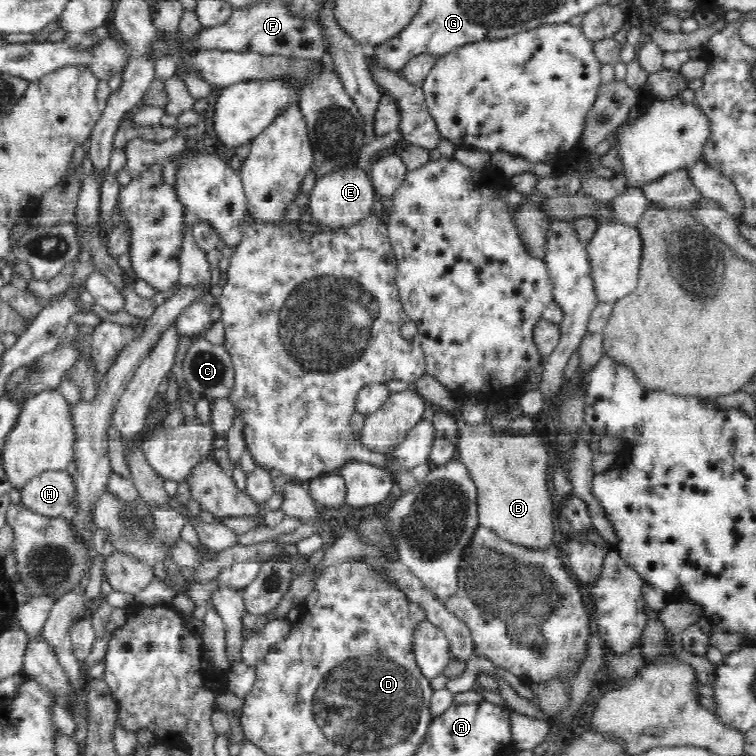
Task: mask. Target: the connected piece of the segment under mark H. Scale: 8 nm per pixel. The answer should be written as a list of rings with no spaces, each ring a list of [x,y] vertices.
[[[45,470],[34,476],[21,488],[21,503],[34,513],[45,517],[57,517],[68,514],[70,503],[76,498],[75,480],[64,470]]]

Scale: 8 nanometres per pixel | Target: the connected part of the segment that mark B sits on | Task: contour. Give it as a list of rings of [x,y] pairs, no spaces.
[[[462,420],[457,422],[458,430],[459,430],[459,440],[457,442],[458,446],[458,458],[461,459],[462,463],[477,488],[477,505],[478,505],[478,520],[479,526],[484,527],[485,529],[490,529],[492,532],[496,533],[496,536],[500,537],[502,541],[508,541],[509,544],[514,544],[516,546],[521,546],[521,548],[526,548],[528,550],[548,550],[554,545],[554,536],[555,533],[558,531],[558,526],[556,520],[552,518],[552,514],[554,514],[554,502],[552,501],[552,495],[548,491],[548,484],[546,483],[546,478],[548,478],[548,466],[552,461],[552,446],[542,440],[542,436],[539,436],[535,433],[530,433],[526,435],[522,434],[514,434],[510,429],[507,431],[498,431],[498,429],[494,429],[494,424],[490,420],[483,420],[476,426],[470,425],[468,422]]]

